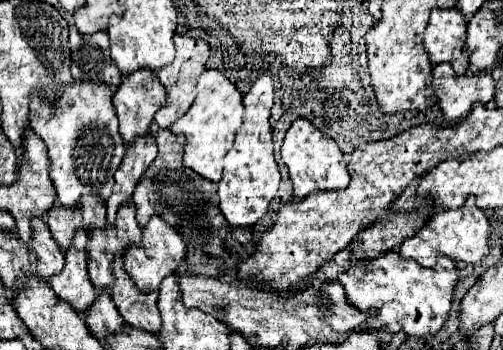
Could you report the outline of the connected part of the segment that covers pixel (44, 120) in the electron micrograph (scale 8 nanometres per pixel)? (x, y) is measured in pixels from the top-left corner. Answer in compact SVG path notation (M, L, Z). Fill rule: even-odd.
M74 82L72 86L58 88L56 104L58 104L58 110L52 110L46 102L42 102L40 94L32 94L30 126L44 140L48 148L48 156L52 164L50 178L58 192L60 204L66 208L74 208L78 206L84 194L92 194L92 196L98 196L100 200L108 200L114 190L114 172L118 170L126 154L124 140L118 134L118 118L112 104L112 90L108 90L108 86L98 82Z

